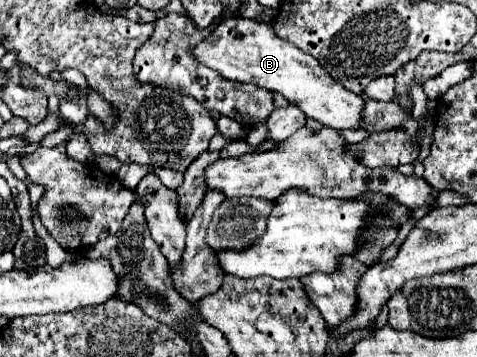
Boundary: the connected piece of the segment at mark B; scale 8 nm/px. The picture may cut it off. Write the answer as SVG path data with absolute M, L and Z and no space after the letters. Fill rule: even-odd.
M224 19L216 31L200 41L192 55L206 67L218 71L224 79L238 83L254 83L258 87L282 93L290 103L298 105L300 111L332 129L358 129L362 125L364 97L344 89L334 81L324 67L304 51L296 49L292 43L276 37L270 23L260 23L252 19Z

